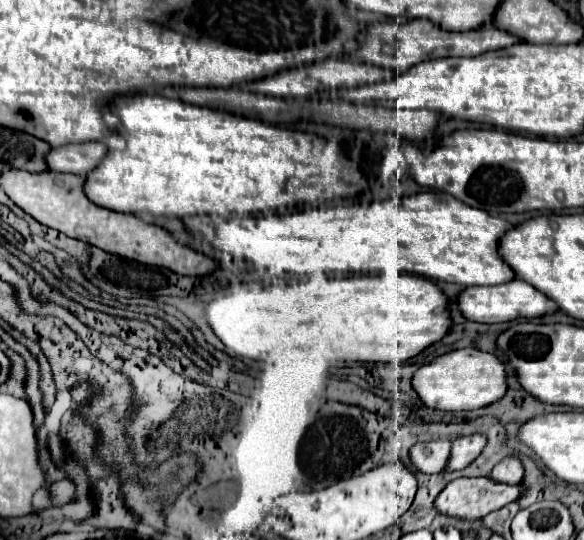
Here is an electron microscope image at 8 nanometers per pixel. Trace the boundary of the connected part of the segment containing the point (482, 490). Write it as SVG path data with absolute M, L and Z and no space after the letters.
M461 477L451 481L435 499L435 505L439 509L439 513L451 515L451 517L459 517L459 519L481 519L491 511L497 511L513 501L517 501L527 489L517 483L517 485L507 485L507 483L497 483L491 477Z

